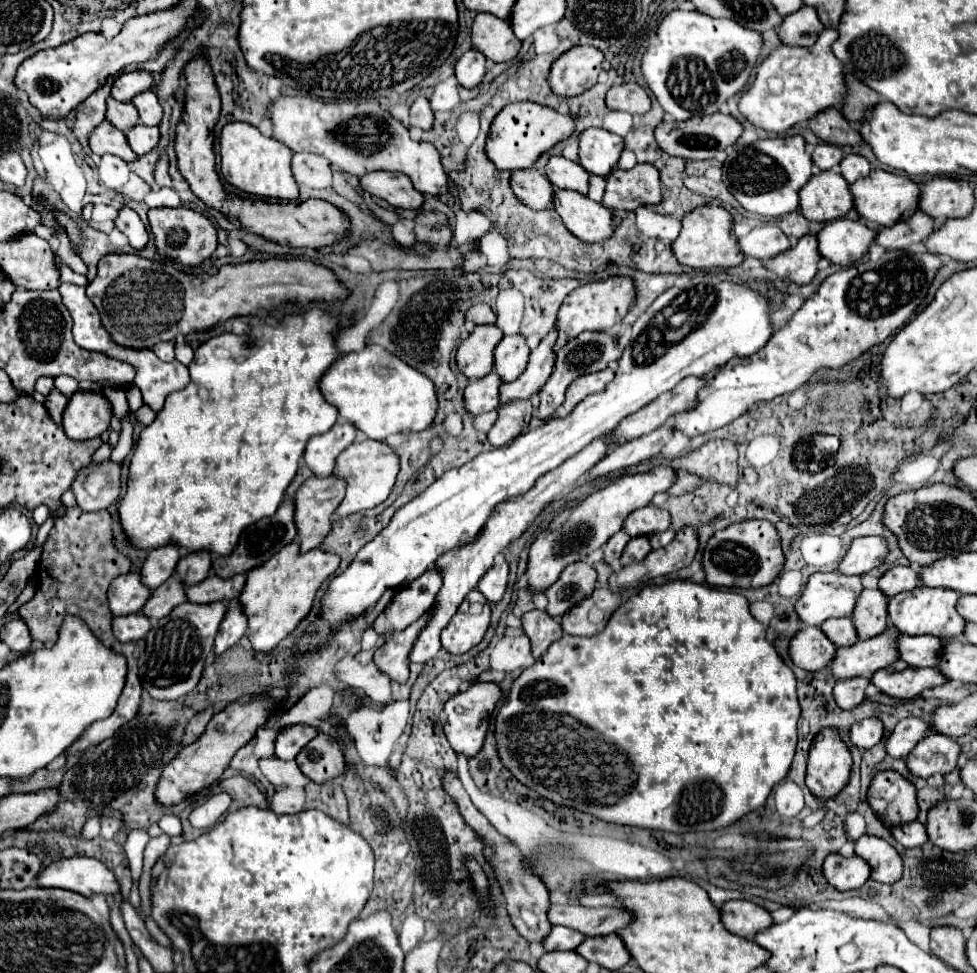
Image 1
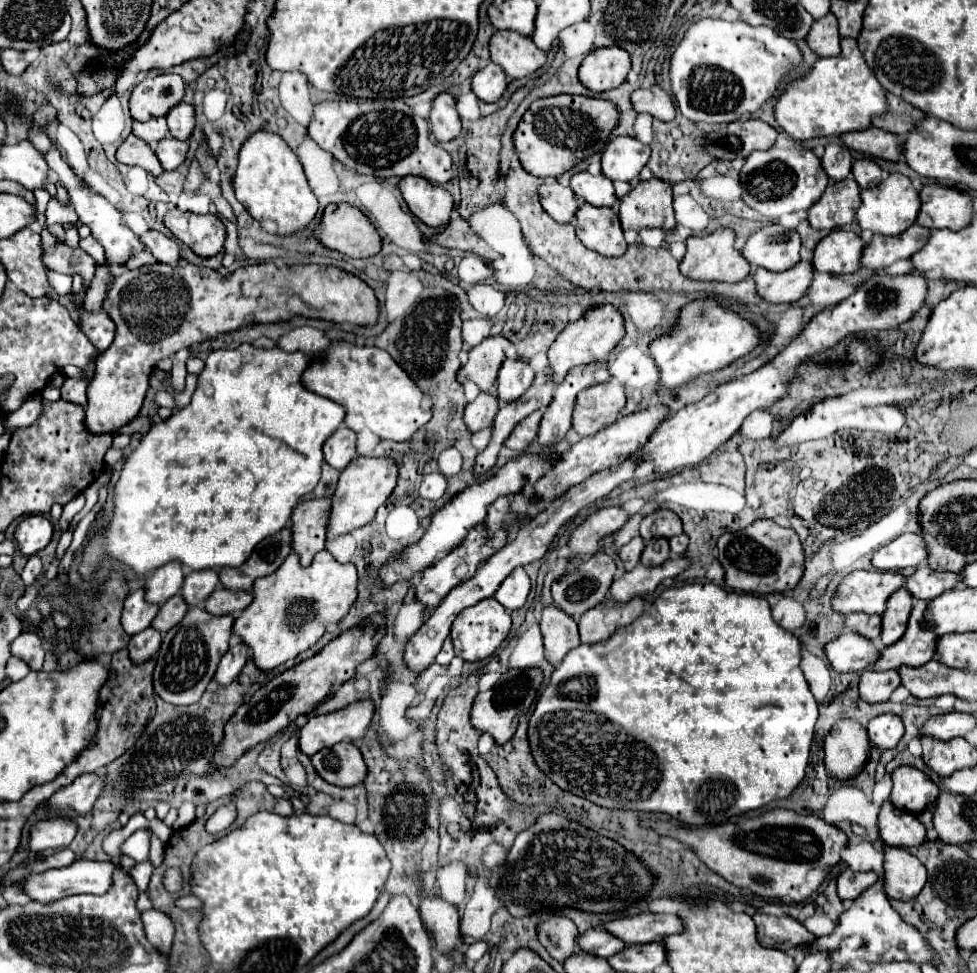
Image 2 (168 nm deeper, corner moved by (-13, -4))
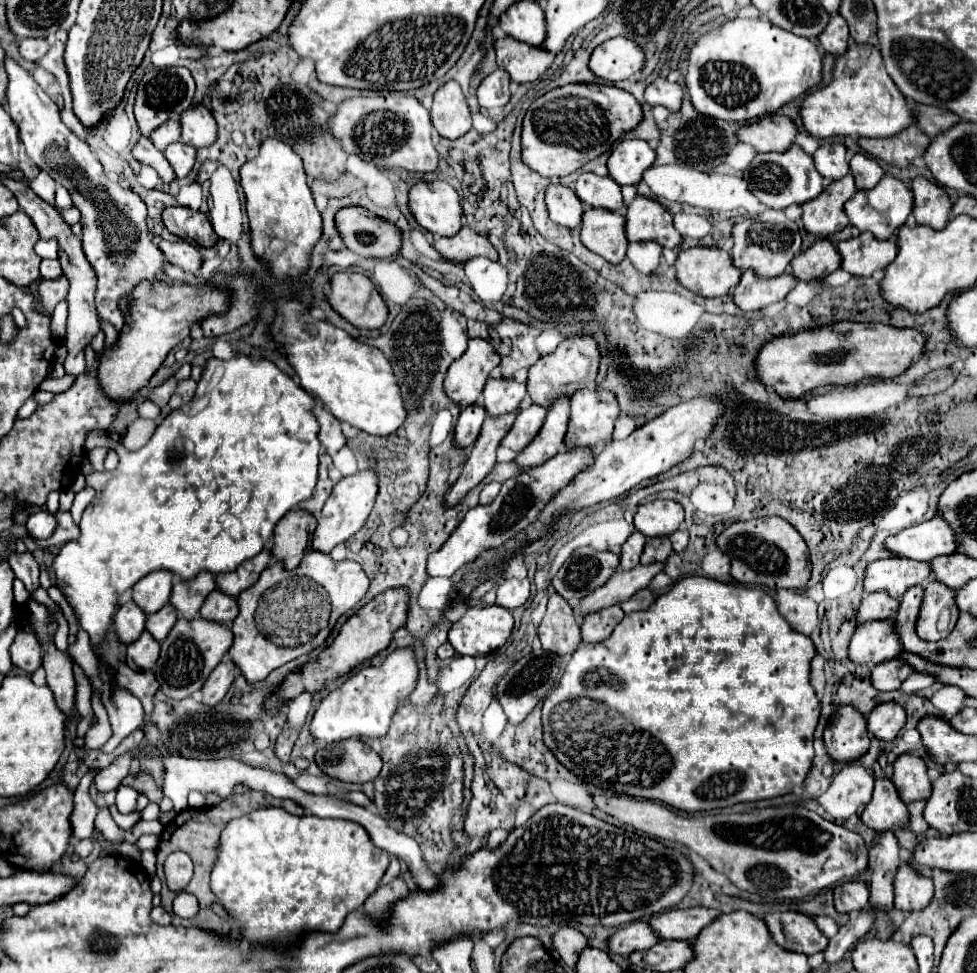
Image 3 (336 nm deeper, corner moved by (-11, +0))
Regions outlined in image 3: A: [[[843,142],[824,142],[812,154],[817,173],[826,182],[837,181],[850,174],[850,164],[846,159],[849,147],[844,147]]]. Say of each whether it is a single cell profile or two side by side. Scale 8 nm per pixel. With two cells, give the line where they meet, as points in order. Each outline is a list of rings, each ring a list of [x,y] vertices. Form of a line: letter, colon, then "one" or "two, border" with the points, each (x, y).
A: one

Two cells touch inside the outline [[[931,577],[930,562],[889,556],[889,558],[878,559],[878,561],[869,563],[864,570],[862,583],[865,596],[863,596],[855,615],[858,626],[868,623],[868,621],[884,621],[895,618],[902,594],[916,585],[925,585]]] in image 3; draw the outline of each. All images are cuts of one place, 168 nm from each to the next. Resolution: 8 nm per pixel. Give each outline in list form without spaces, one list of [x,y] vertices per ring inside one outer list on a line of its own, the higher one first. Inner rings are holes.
[[[889,556],[868,564],[862,585],[865,594],[884,591],[890,597],[900,600],[907,589],[925,585],[931,577],[930,562]]]
[[[878,591],[877,593],[868,593],[858,606],[855,615],[856,622],[859,625],[868,623],[868,621],[884,621],[895,618],[899,609],[899,600],[890,597],[888,593]]]

